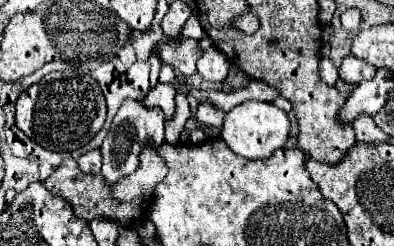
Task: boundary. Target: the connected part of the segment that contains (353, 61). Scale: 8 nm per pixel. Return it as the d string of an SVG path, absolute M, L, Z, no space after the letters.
M347 55L341 61L341 67L339 67L337 73L345 83L355 83L357 85L363 79L371 79L375 75L375 67L365 63L363 59L357 59L355 55Z

